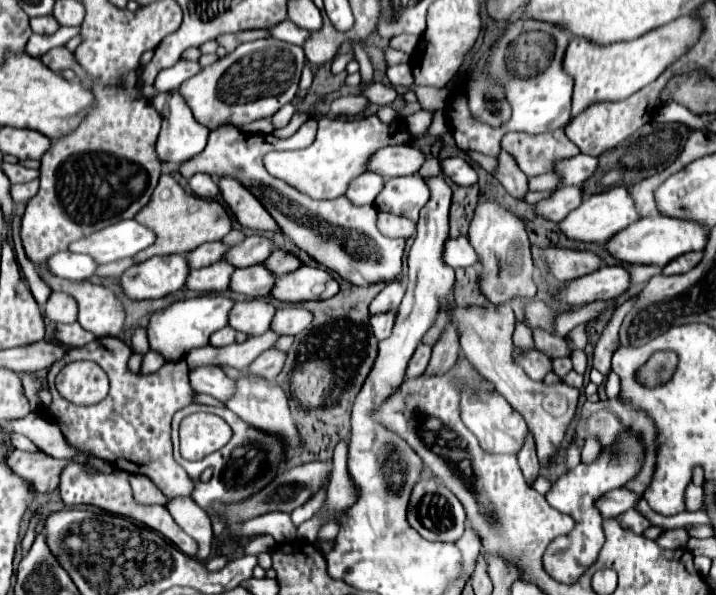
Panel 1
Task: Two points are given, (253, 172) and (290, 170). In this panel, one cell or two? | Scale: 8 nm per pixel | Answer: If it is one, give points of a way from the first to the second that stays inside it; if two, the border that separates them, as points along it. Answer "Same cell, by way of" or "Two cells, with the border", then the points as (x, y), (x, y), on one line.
Two cells, with the border (276, 178), (265, 169), (265, 166), (262, 166), (263, 157), (273, 151), (299, 150), (313, 144), (317, 134), (318, 120)

